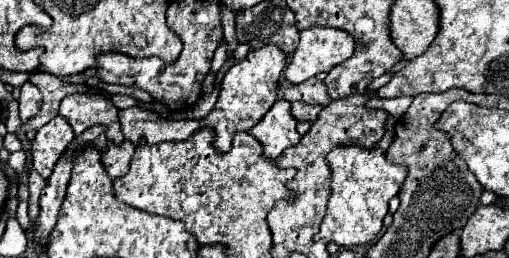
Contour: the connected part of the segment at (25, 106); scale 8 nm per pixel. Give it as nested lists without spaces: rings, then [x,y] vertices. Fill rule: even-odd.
[[[24,83],[20,87],[20,101],[18,103],[20,103],[20,121],[26,123],[28,119],[32,119],[40,111],[42,93],[32,83]]]

